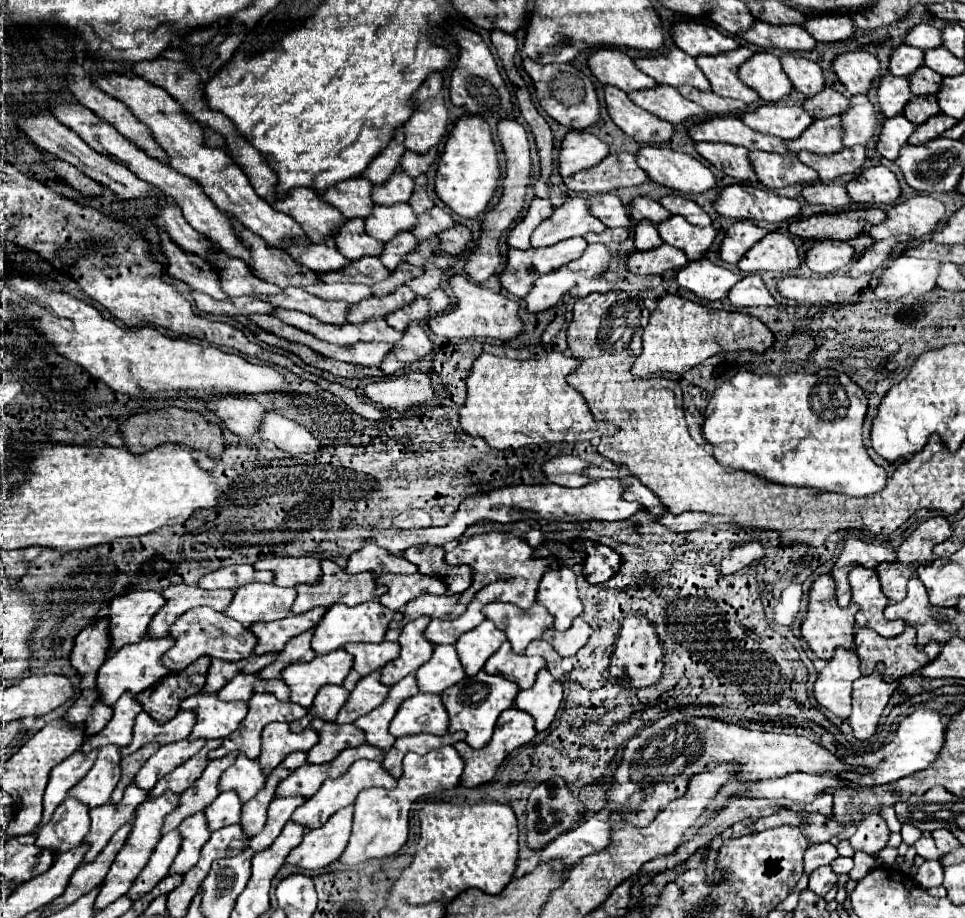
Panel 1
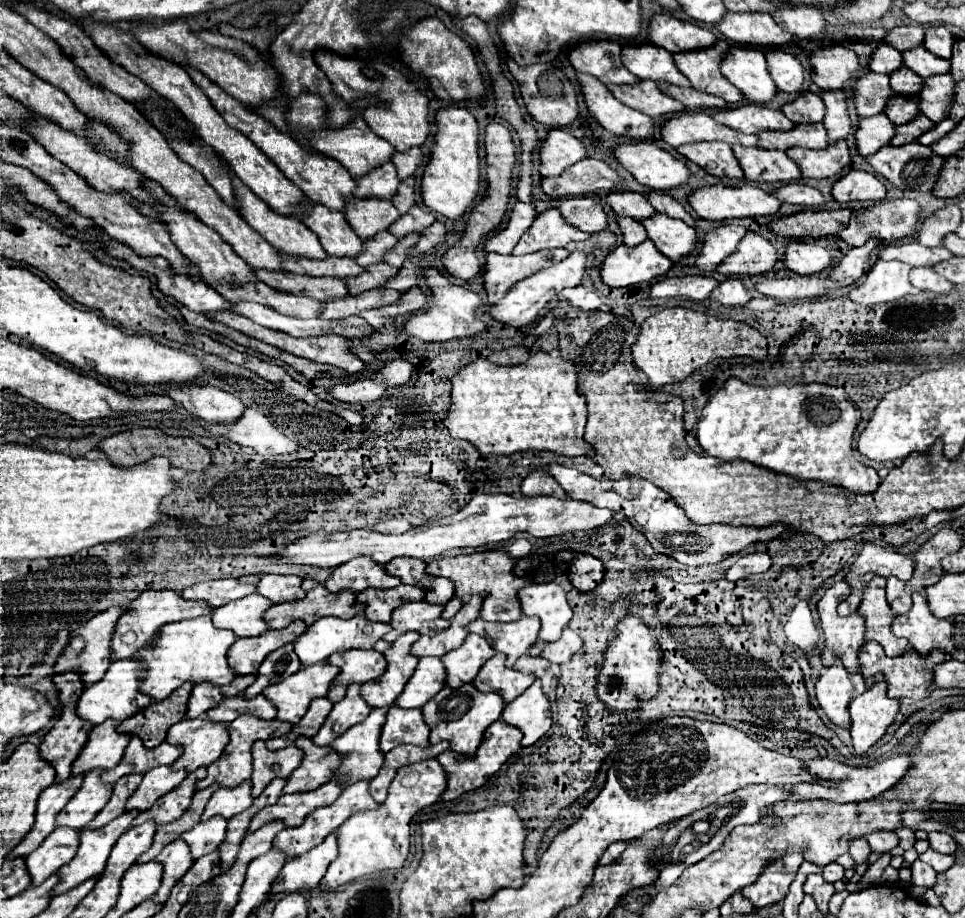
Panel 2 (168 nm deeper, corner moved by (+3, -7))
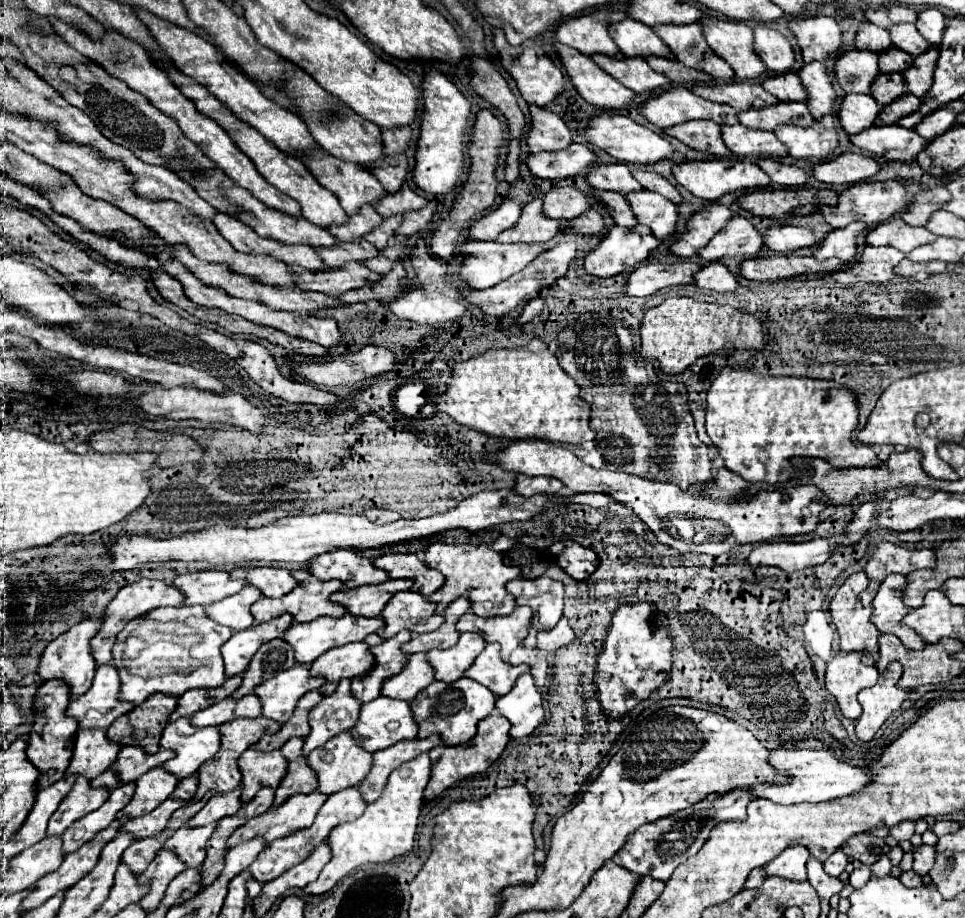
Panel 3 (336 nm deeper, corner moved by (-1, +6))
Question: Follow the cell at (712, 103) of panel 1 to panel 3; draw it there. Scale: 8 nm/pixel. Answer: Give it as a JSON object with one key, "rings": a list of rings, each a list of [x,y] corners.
{"rings":[[[647,57],[645,59],[651,69],[655,69],[657,73],[663,73],[667,75],[673,83],[677,85],[687,85],[687,83],[711,83],[711,77],[699,69],[691,69],[691,67],[685,67],[683,63],[679,61],[671,61],[671,59],[665,59],[665,57]]]}

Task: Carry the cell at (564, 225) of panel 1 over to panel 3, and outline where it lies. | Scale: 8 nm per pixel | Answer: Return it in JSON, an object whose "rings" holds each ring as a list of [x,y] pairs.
{"rings":[[[533,199],[531,203],[523,205],[519,221],[511,229],[505,229],[495,241],[497,243],[547,243],[549,239],[553,239],[557,235],[559,229],[565,229],[567,225],[569,225],[569,221],[551,221],[549,217],[543,217],[541,199]]]}

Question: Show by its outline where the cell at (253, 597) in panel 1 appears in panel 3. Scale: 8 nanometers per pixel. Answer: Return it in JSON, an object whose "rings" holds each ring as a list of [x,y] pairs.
{"rings":[[[245,585],[237,595],[231,595],[223,601],[211,603],[205,607],[207,617],[211,617],[213,621],[219,621],[221,625],[233,629],[233,631],[243,631],[253,627],[253,617],[249,607],[261,597],[259,589],[255,589],[253,585]]]}

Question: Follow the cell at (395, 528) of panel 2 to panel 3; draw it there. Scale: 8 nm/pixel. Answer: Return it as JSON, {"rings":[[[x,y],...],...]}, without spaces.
{"rings":[[[369,509],[369,511],[365,511],[365,515],[367,515],[369,521],[373,521],[373,523],[377,523],[377,525],[393,523],[393,521],[399,519],[399,513],[387,511],[387,509]]]}

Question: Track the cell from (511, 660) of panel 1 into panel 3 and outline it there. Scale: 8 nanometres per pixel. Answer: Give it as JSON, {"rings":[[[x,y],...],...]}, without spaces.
{"rings":[[[489,643],[479,657],[475,659],[475,663],[465,671],[465,677],[485,685],[489,691],[493,691],[497,697],[505,695],[517,681],[517,677],[521,673],[529,671],[527,665],[519,665],[513,667],[505,661],[501,661],[499,657],[499,645]]]}

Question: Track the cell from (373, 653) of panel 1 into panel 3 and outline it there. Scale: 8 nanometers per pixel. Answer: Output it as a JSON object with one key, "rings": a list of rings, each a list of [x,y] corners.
{"rings":[[[361,641],[361,643],[335,647],[323,653],[315,663],[311,663],[311,677],[325,677],[327,683],[319,687],[319,693],[327,697],[335,691],[335,685],[343,677],[353,679],[357,675],[363,675],[371,671],[371,665],[373,657],[369,653],[369,647]]]}

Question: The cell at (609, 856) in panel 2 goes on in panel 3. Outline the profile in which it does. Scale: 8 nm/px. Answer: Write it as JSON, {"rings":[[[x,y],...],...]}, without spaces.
{"rings":[[[733,789],[731,793],[723,797],[707,797],[695,805],[691,805],[685,811],[679,811],[671,817],[663,817],[661,821],[655,821],[651,825],[643,825],[643,829],[637,829],[627,845],[619,849],[617,859],[625,869],[637,875],[649,875],[661,881],[667,881],[671,873],[687,861],[691,855],[695,855],[703,843],[707,841],[711,829],[721,821],[731,819],[745,819],[747,817],[747,803],[751,801],[751,795],[745,789]]]}

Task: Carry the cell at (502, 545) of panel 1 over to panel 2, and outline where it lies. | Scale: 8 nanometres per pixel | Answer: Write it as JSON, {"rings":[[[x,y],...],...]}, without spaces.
{"rings":[[[487,550],[487,552],[475,552],[475,554],[461,554],[461,556],[445,556],[445,558],[439,558],[439,560],[433,560],[427,564],[427,572],[433,574],[433,576],[443,576],[443,578],[449,578],[455,582],[455,598],[451,598],[447,604],[445,604],[445,612],[443,612],[443,618],[451,620],[459,608],[463,604],[467,604],[471,600],[473,594],[481,594],[481,596],[487,596],[487,594],[493,594],[493,592],[511,592],[511,590],[519,590],[523,588],[525,584],[532,583],[532,577],[530,575],[515,576],[513,574],[513,566],[515,566],[515,560],[511,560],[505,552],[499,552],[499,550]]]}

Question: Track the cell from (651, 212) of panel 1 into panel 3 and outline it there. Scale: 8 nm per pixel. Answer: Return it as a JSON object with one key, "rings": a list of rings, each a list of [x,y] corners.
{"rings":[[[611,163],[611,165],[595,165],[585,173],[587,181],[595,189],[605,189],[605,191],[619,191],[619,193],[629,193],[629,191],[641,191],[643,187],[631,177],[631,171],[623,163]]]}

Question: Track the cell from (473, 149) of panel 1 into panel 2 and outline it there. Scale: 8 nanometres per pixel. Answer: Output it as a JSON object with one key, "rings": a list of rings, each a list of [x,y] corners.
{"rings":[[[447,106],[437,112],[437,134],[431,160],[425,166],[421,196],[425,206],[433,212],[457,220],[467,214],[481,198],[481,172],[479,172],[479,126],[477,120],[461,106]]]}

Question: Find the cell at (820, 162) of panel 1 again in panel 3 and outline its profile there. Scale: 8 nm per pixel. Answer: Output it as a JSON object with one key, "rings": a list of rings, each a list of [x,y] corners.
{"rings":[[[825,115],[815,125],[799,127],[799,125],[779,125],[773,129],[779,141],[787,147],[789,155],[795,159],[827,159],[837,147],[837,133],[833,125],[833,117]]]}

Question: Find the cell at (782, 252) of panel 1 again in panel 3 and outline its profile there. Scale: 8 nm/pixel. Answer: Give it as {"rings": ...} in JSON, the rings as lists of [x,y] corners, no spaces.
{"rings":[[[731,217],[727,225],[705,245],[699,249],[699,257],[703,261],[717,261],[725,255],[741,255],[745,259],[755,257],[763,247],[761,233],[745,219],[745,217]]]}

